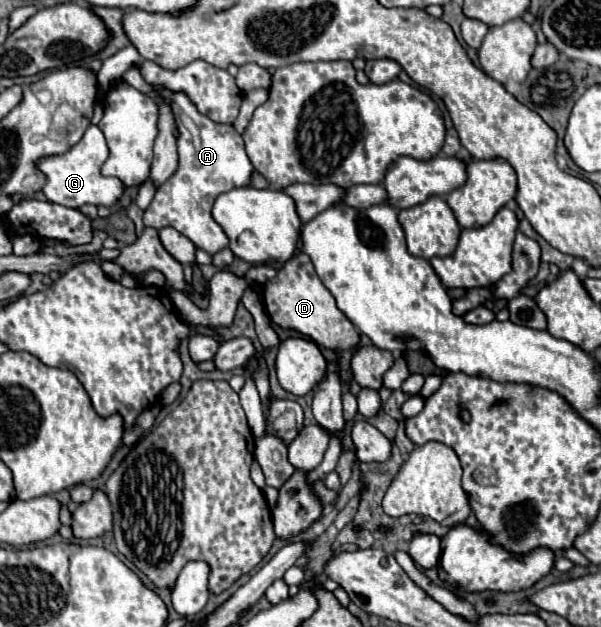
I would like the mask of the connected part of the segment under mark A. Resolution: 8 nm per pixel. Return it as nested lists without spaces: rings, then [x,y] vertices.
[[[153,86],[153,90],[157,90],[163,104],[171,108],[179,130],[179,170],[155,192],[151,206],[145,210],[143,222],[155,230],[171,226],[187,236],[197,248],[215,254],[229,242],[221,226],[211,218],[211,206],[221,192],[247,186],[247,178],[253,170],[253,164],[245,154],[243,136],[231,124],[217,124],[203,116],[185,92],[173,92],[165,86]]]

